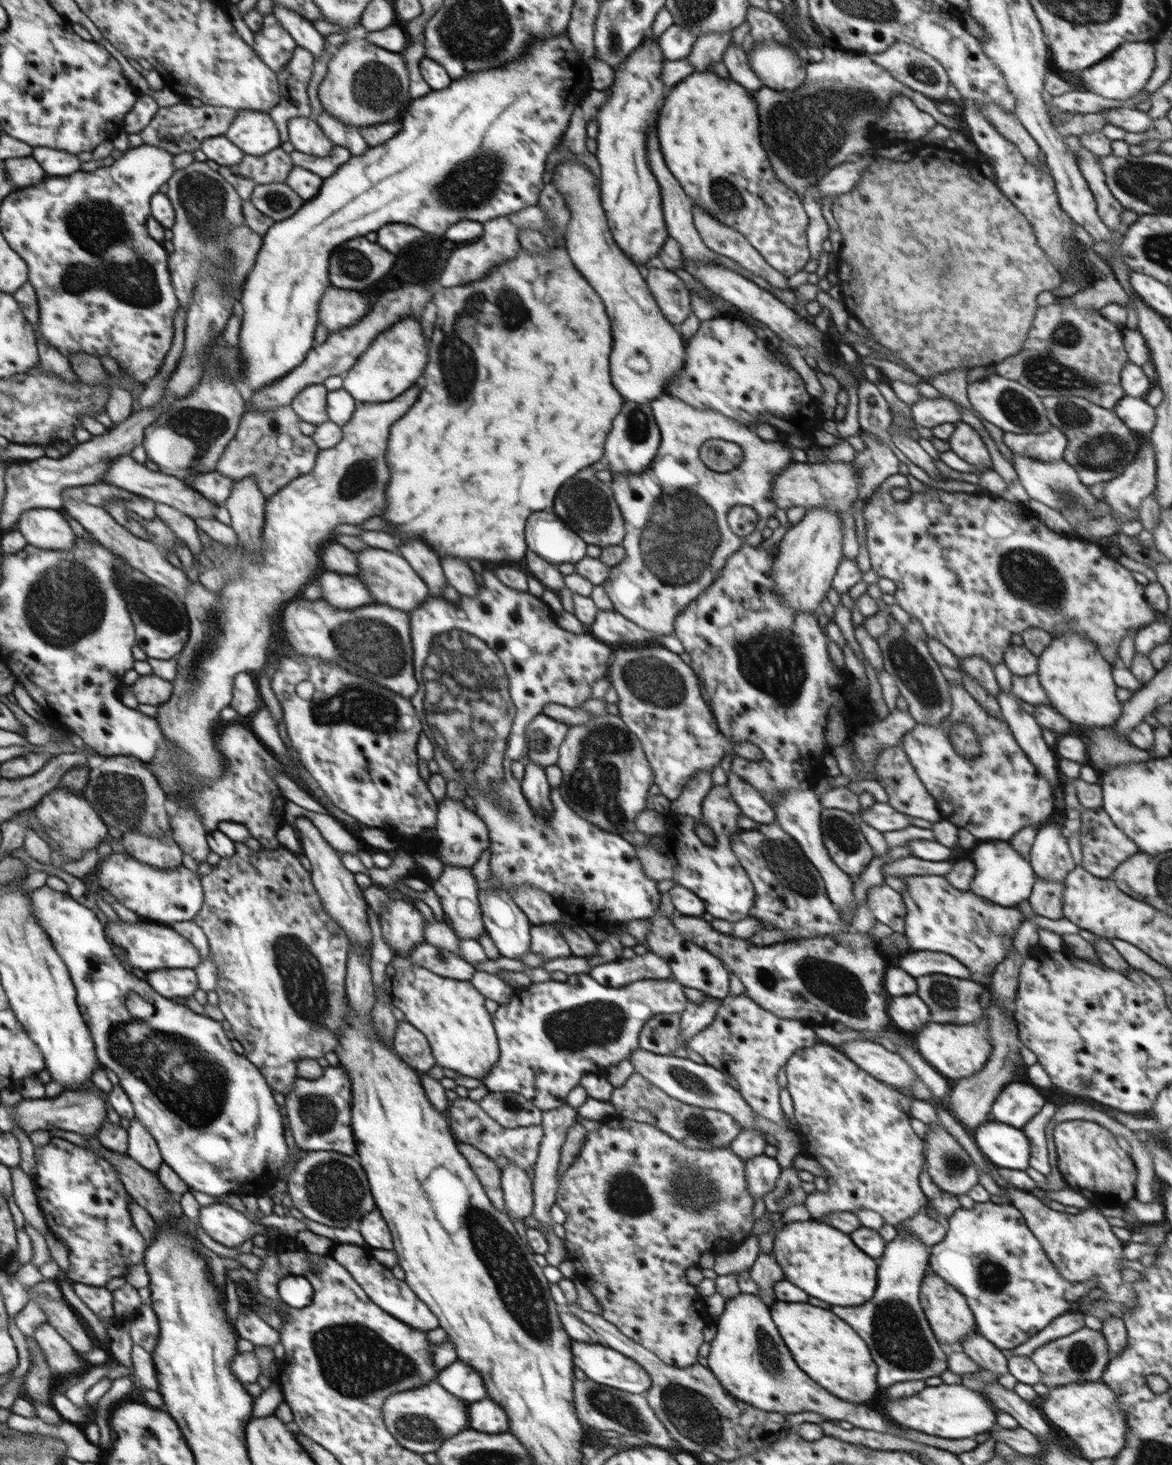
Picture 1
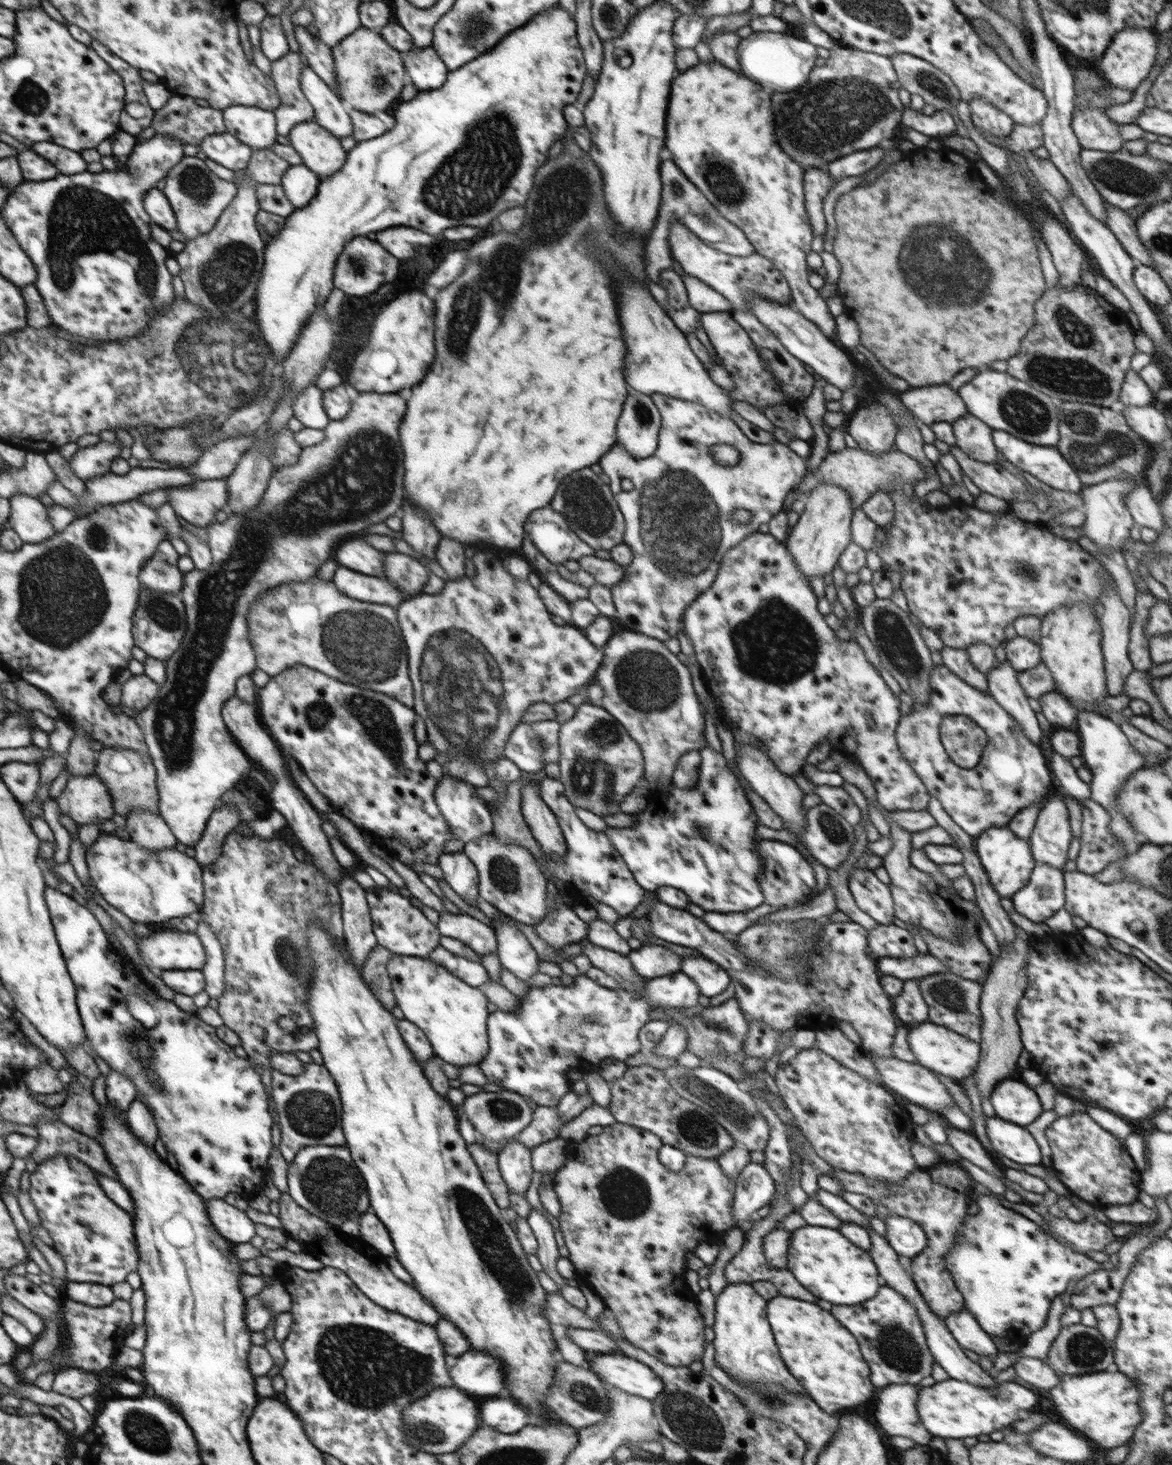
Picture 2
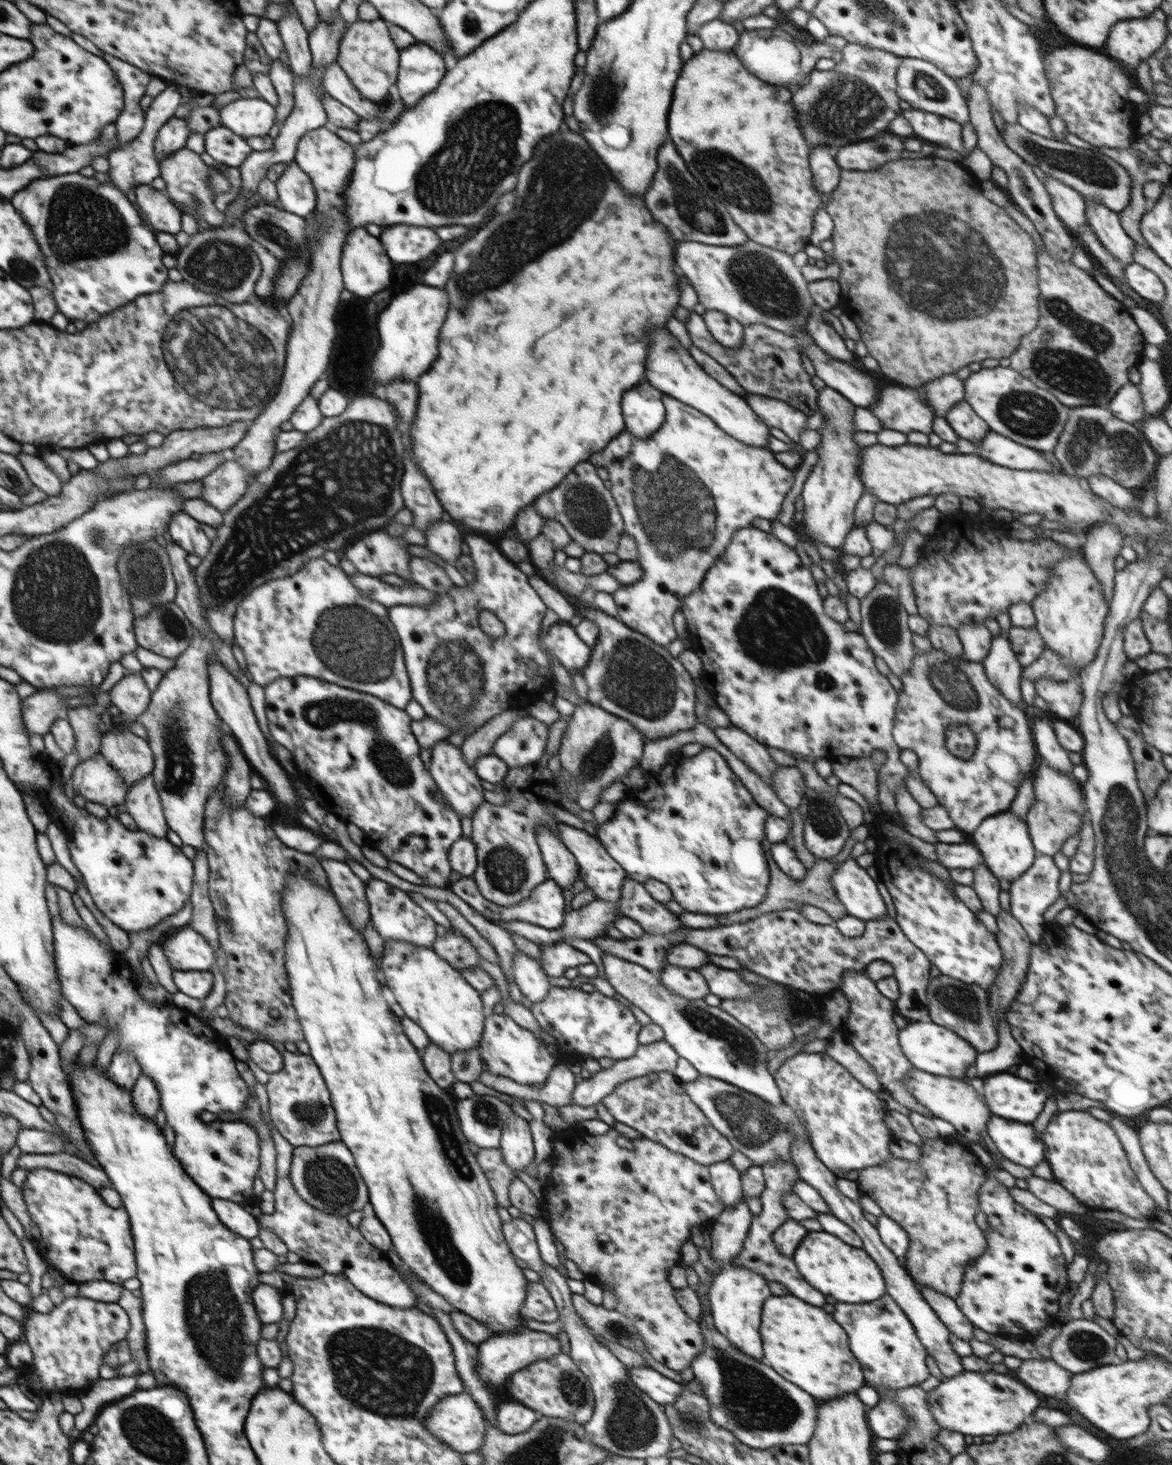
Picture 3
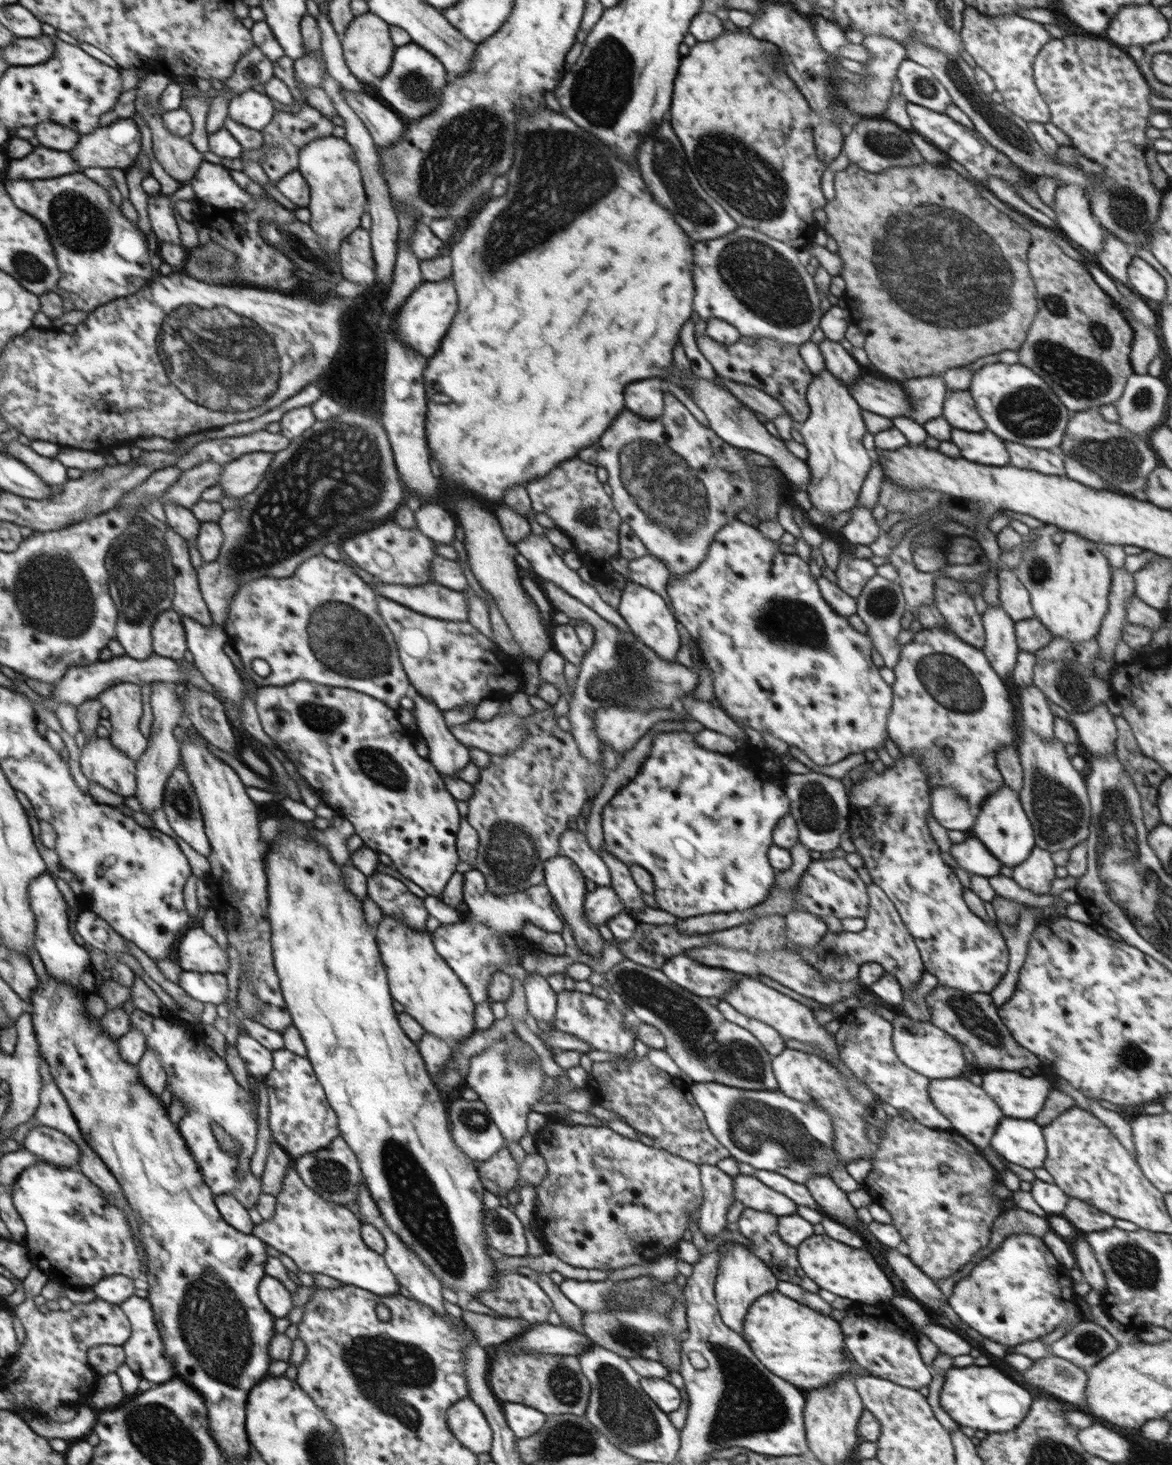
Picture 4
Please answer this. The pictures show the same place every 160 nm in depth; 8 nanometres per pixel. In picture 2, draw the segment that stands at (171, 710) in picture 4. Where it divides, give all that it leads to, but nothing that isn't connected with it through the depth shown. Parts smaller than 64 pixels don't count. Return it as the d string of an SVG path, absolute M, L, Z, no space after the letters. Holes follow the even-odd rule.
M137 808L127 815L126 830L130 839L146 850L173 848L177 838L160 814Z

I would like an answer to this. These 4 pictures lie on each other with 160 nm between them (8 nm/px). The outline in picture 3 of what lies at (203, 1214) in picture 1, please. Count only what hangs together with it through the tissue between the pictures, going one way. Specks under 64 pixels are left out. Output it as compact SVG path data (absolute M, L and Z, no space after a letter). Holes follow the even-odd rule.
M212 1199L211 1203L220 1222L227 1226L228 1230L248 1240L258 1236L257 1213L252 1207L246 1207L224 1199Z

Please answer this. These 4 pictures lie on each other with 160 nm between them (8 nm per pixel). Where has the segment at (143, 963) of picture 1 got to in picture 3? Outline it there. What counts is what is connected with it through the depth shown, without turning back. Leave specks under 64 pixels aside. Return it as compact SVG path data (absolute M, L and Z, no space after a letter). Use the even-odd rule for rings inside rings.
M189 926L168 937L161 948L175 971L209 971L217 964L217 954L210 943Z

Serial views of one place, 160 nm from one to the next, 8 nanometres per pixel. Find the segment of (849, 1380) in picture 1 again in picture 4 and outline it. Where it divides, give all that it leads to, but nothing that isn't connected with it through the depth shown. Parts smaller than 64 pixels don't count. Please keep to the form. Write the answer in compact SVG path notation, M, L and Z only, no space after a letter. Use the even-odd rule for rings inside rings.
M778 1290L752 1303L744 1319L742 1336L764 1367L802 1391L828 1386L842 1375L854 1375L855 1363L844 1352L840 1324Z

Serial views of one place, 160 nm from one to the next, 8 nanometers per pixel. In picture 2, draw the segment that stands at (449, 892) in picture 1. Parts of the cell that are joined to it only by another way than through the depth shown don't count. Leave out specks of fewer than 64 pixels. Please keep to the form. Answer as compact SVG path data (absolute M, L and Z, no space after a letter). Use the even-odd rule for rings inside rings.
M464 851L442 853L438 862L452 890L470 906L476 906L481 897L478 894L479 874L474 863Z

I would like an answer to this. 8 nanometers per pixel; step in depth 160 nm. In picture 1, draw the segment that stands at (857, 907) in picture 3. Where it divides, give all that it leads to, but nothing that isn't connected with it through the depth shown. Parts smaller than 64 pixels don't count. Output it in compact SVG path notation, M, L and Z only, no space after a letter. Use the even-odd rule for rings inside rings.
M887 885L872 887L866 895L866 902L876 920L889 927L894 933L905 935L906 905L902 902L900 893Z

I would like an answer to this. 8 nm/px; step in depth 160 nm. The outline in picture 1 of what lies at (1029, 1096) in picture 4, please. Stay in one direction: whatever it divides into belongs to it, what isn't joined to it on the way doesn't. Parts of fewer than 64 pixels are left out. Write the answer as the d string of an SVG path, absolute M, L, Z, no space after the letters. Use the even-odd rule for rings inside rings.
M1013 1081L1000 1091L991 1112L995 1121L1024 1130L1035 1124L1036 1115L1046 1102L1036 1086Z

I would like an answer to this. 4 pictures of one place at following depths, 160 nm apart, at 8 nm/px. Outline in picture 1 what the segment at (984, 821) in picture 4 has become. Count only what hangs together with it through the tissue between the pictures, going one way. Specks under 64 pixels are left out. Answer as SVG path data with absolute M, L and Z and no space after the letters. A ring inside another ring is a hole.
M994 840L979 842L973 850L972 861L975 864L974 882L971 893L1004 907L1016 907L1028 900L1037 877L1028 857L1014 850L1009 841Z

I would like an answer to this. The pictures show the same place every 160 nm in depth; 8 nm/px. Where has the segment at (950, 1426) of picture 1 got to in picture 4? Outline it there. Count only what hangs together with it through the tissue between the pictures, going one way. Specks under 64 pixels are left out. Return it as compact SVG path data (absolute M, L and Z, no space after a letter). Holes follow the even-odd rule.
M996 1366L950 1367L940 1392L940 1406L959 1426L988 1433L1014 1430L1030 1411L1032 1394L1002 1374Z

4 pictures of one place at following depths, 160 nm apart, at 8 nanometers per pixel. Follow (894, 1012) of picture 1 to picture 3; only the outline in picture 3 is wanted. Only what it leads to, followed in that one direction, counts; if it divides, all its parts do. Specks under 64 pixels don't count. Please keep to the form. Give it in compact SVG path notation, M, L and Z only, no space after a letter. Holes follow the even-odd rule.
M798 910L770 912L744 924L732 924L722 928L686 929L676 933L658 936L644 932L641 938L614 939L596 937L593 942L606 954L612 954L628 962L646 967L657 974L666 966L666 954L672 946L688 944L706 954L726 956L735 959L740 965L772 982L791 986L818 997L825 991L838 988L846 971L863 971L876 960L884 960L894 968L893 977L899 986L896 1008L901 1016L910 1022L929 1022L927 986L930 982L928 958L906 937L896 920L886 917L866 921L865 932L860 937L844 937L833 925L814 924L802 918Z

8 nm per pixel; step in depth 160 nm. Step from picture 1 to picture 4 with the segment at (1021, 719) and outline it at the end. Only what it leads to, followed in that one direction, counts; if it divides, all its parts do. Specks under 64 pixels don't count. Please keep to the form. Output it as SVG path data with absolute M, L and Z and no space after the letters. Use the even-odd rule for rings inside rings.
M988 605L981 619L985 628L983 653L1001 679L1011 676L1019 653L1015 640L1015 622L1001 605Z

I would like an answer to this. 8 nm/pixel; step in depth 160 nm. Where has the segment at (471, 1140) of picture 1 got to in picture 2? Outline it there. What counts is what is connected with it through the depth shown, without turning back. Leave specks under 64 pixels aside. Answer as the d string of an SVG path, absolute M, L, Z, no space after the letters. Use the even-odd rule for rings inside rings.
M538 1105L530 1124L512 1138L504 1139L500 1142L492 1142L479 1137L477 1142L496 1153L502 1150L509 1142L519 1142L532 1150L540 1146L540 1144L558 1137L562 1126L564 1126L564 1122L559 1118L556 1106Z

